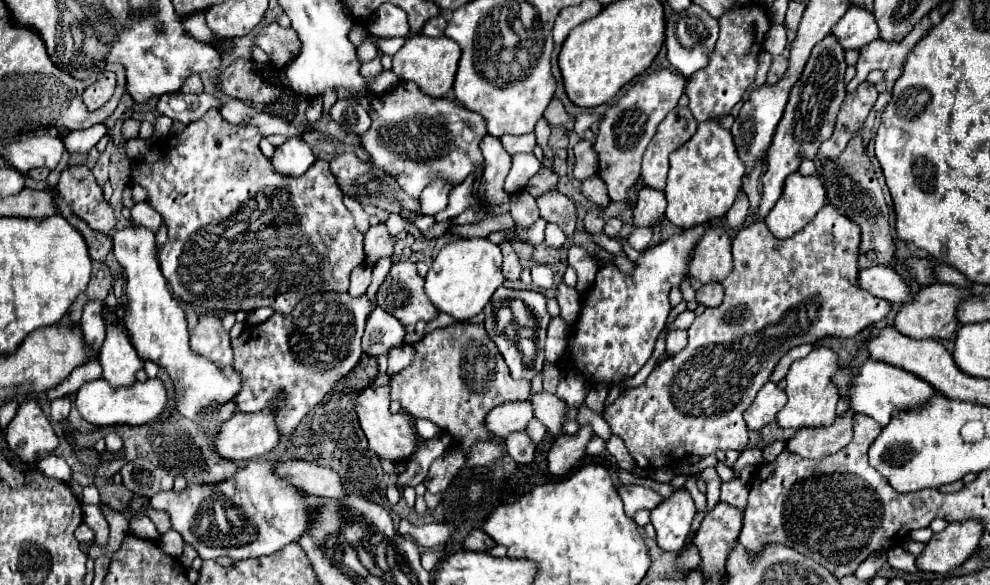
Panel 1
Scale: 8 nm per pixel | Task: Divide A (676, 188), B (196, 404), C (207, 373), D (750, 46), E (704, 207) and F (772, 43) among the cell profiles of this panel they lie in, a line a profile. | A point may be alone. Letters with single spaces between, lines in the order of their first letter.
A E
B C
D
F

